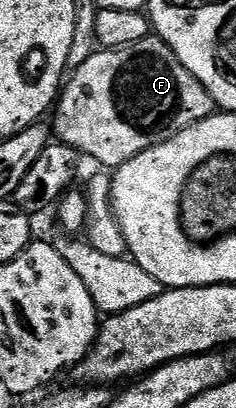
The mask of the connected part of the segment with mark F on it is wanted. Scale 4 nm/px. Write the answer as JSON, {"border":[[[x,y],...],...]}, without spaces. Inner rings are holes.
{"border":[[[150,35],[131,43],[131,47],[101,49],[83,67],[72,70],[55,102],[51,129],[58,142],[115,171],[135,155],[175,139],[179,131],[187,131],[214,112],[213,100],[203,83],[179,63],[167,43]]]}

